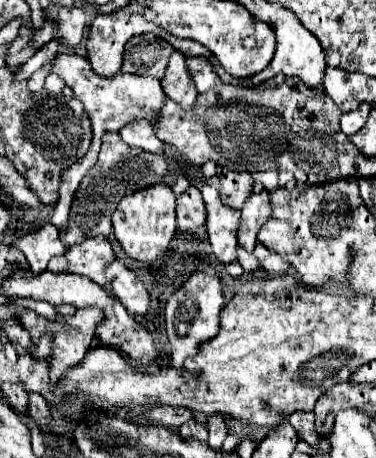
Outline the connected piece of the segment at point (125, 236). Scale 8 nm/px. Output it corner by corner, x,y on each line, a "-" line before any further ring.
153,184
137,190
121,198
117,210
111,214
111,220
115,236
125,252
133,260
153,262
167,250
171,238
175,236
175,194
167,184

